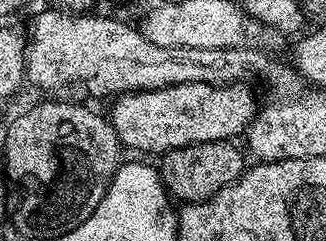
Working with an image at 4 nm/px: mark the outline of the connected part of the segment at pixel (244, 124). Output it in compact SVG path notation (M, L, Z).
M184 81L182 85L168 85L162 89L146 89L144 91L125 91L116 98L117 101L113 105L113 110L108 110L107 116L115 127L117 132L117 138L121 140L122 146L126 150L138 149L141 153L157 153L156 155L164 155L171 152L173 149L179 147L187 147L188 145L194 145L195 143L211 143L212 141L233 141L237 139L237 136L244 134L253 118L257 116L259 110L259 101L253 98L253 93L245 85L217 85L221 83L206 83L204 81Z

